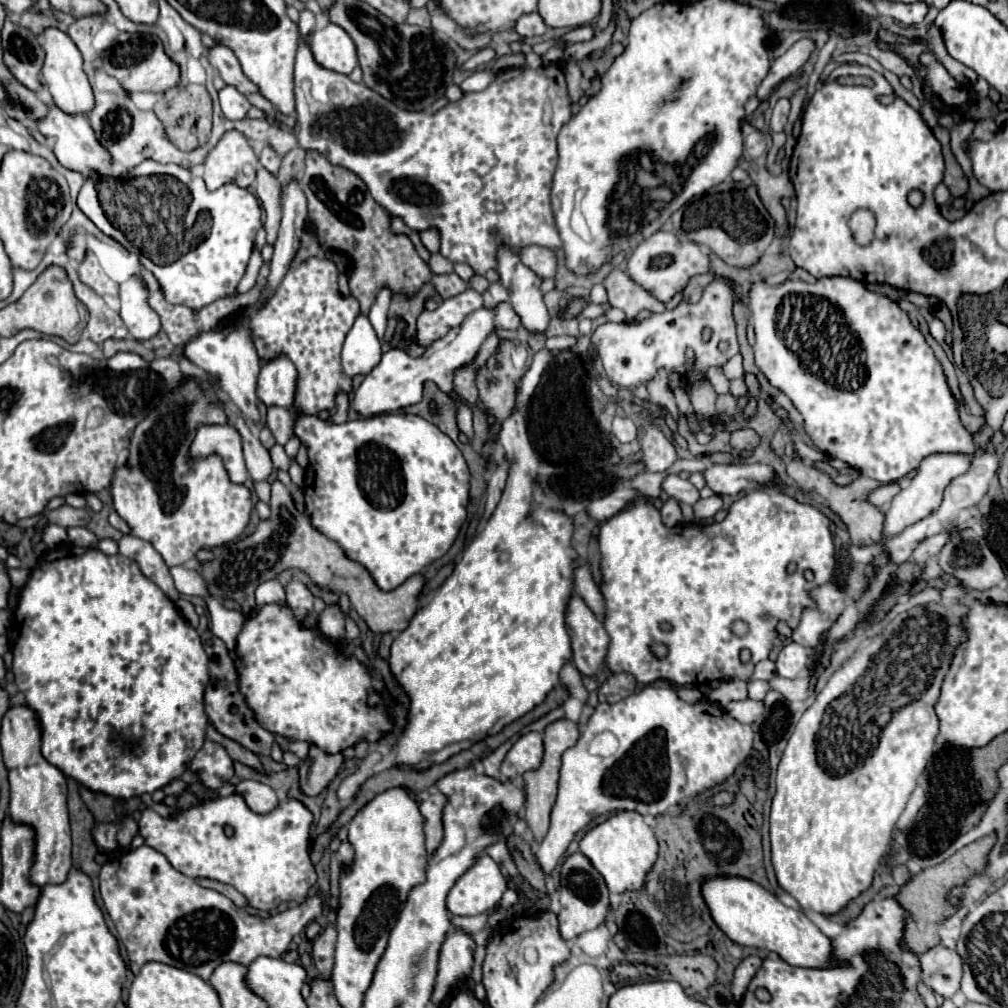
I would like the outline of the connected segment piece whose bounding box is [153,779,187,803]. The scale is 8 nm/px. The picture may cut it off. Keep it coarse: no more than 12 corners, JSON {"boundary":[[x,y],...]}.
{"boundary":[[181,779],[157,789],[153,801],[161,803],[167,795],[181,795],[187,791],[187,783]]}

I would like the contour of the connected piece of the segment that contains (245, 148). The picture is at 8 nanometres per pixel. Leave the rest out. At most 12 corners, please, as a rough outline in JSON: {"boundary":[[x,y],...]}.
{"boundary":[[229,131],[205,157],[209,191],[249,187],[259,159],[239,131]]}

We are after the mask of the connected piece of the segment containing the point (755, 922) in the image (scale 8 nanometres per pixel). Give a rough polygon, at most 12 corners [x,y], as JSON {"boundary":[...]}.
{"boundary":[[717,875],[701,895],[735,943],[827,967],[831,941],[759,883]]}

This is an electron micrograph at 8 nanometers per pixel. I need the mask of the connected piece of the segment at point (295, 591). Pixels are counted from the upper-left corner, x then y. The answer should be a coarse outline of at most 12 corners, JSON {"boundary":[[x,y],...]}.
{"boundary":[[301,581],[285,585],[295,617],[313,609],[313,595]]}

